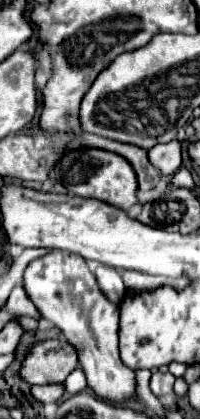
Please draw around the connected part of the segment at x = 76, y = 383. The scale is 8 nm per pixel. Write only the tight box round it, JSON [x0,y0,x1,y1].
[65,365,87,395]

